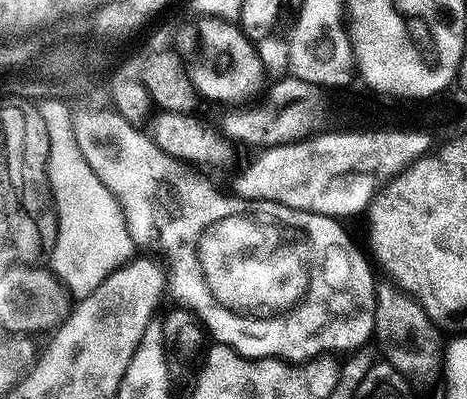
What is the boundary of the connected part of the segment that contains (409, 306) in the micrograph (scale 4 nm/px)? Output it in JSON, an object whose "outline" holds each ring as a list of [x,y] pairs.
{"outline":[[[377,282],[377,304],[373,333],[379,343],[384,361],[394,366],[406,379],[429,378],[443,366],[443,337],[438,323],[432,322],[412,294],[401,289],[396,282],[392,286],[382,286]]]}

